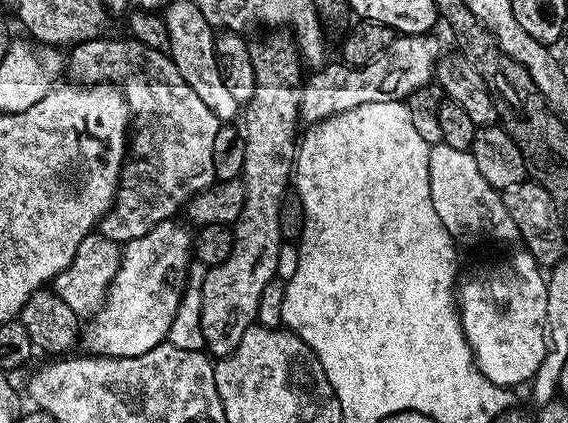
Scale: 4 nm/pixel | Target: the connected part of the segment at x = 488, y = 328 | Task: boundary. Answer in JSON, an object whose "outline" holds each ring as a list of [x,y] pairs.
{"outline":[[[517,249],[509,259],[501,261],[497,267],[488,267],[485,271],[480,271],[477,275],[472,275],[468,280],[459,284],[458,290],[455,292],[454,298],[458,304],[458,314],[460,316],[460,324],[464,330],[466,341],[470,345],[473,357],[476,358],[476,367],[486,376],[495,387],[507,387],[509,389],[516,389],[519,383],[527,384],[538,369],[538,365],[542,365],[542,357],[546,353],[546,341],[548,340],[548,333],[544,330],[546,325],[546,297],[548,296],[548,284],[546,282],[545,272],[534,261],[531,253],[523,249]]]}

